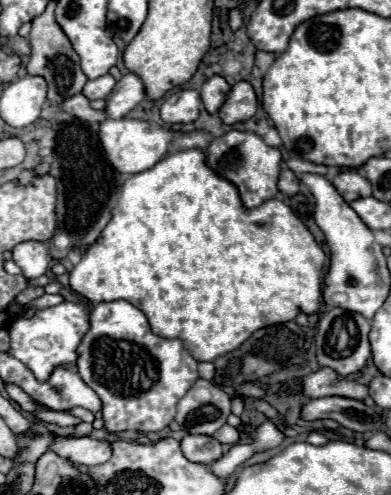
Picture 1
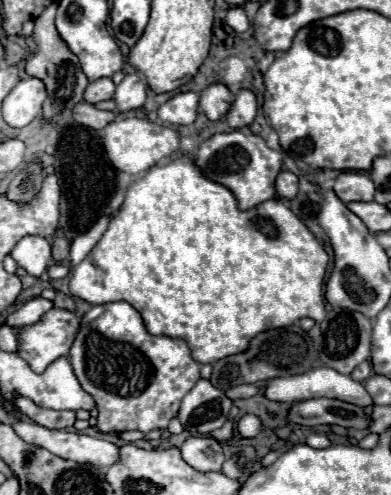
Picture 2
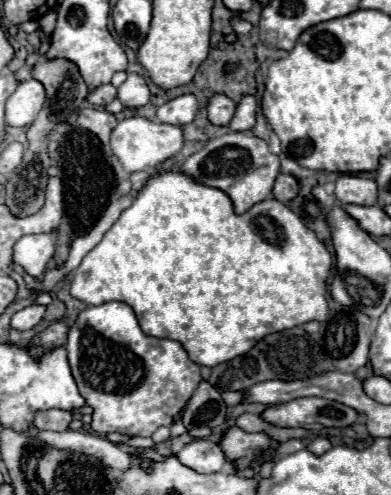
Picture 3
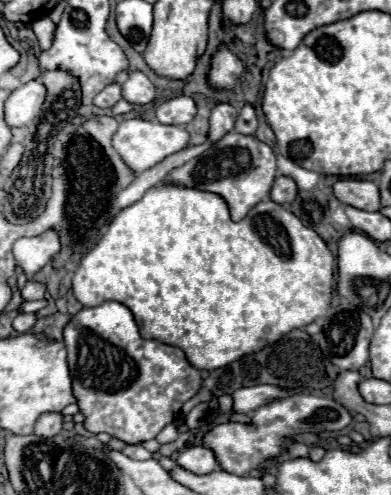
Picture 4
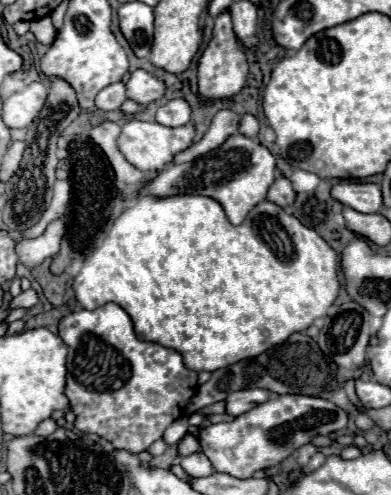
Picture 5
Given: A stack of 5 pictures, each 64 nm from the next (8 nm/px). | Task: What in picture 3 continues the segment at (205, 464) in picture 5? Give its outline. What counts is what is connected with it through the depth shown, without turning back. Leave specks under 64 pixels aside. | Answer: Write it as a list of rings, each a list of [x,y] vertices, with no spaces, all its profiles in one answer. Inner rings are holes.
[[[192,440],[176,454],[176,458],[184,466],[188,466],[200,474],[220,472],[226,468],[224,452],[218,448],[216,442],[210,442],[210,440]]]

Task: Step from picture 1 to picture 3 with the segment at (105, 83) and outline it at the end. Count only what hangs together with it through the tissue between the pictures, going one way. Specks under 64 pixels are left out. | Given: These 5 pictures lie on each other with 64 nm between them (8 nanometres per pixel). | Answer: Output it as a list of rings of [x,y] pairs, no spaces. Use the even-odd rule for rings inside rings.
[[[104,84],[104,86],[100,86],[100,88],[96,88],[94,92],[90,92],[88,94],[88,102],[90,104],[94,104],[94,106],[106,106],[106,104],[110,104],[114,98],[116,98],[116,88],[112,86],[112,84]]]

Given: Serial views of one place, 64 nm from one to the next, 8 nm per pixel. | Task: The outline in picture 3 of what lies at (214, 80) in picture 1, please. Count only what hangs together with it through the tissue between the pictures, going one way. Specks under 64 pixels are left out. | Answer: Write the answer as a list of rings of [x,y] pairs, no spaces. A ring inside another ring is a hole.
[[[216,94],[208,104],[208,120],[214,126],[228,126],[230,120],[234,118],[234,112],[236,112],[236,104],[222,94]]]

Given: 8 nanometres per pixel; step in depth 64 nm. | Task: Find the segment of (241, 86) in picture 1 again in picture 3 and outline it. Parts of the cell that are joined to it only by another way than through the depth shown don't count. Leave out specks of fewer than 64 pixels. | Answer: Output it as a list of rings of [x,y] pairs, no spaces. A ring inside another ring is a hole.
[[[244,96],[236,106],[236,114],[228,128],[232,132],[248,132],[254,128],[254,124],[256,124],[256,98]]]

